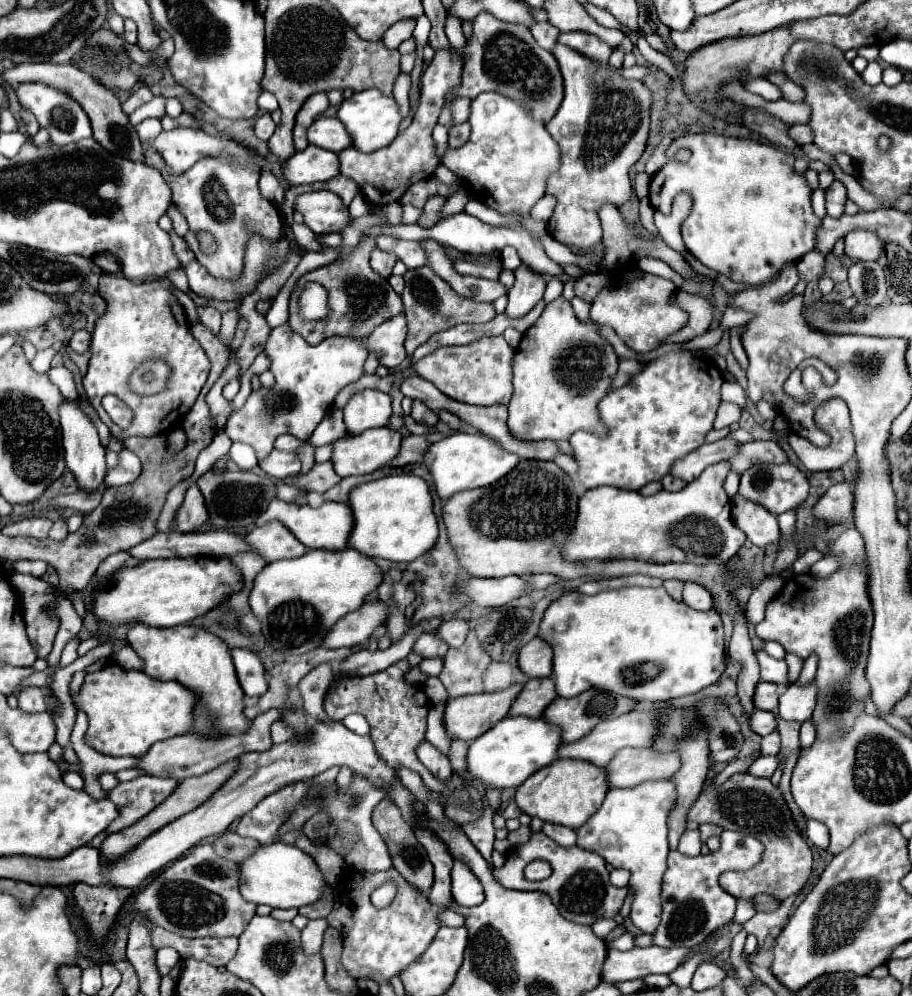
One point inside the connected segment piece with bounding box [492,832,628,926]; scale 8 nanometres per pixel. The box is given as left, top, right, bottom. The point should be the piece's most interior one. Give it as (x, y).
(579, 886)

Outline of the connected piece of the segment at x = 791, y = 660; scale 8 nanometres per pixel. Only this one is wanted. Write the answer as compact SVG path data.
M786 654L784 660L786 660L786 664L788 664L788 680L790 680L790 682L796 682L798 676L800 676L800 672L802 672L804 660L798 658L796 654Z

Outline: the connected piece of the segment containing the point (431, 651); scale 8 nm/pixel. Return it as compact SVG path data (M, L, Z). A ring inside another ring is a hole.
M424 632L416 640L416 646L414 646L414 652L418 652L424 658L428 658L428 656L444 656L446 650L448 650L446 642L442 642L438 638L438 634L434 634L434 632Z

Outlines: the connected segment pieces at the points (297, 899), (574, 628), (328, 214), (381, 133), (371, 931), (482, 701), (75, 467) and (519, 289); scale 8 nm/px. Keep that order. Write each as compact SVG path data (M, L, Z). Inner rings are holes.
M284 842L258 846L246 860L238 864L238 874L242 874L242 898L254 904L268 904L272 908L300 908L312 904L320 898L322 888L326 886L314 858L302 852L300 848Z
M620 588L596 596L566 592L546 608L538 638L546 640L554 652L552 676L556 694L562 698L574 698L590 688L600 688L634 698L636 702L674 700L718 682L724 672L724 630L720 614L714 608L708 612L692 610L684 602L670 598L664 588Z
M314 190L298 196L296 208L304 216L304 224L314 234L342 232L350 224L350 212L338 198L338 194L328 190Z
M366 90L366 92L356 92L352 94L348 100L344 100L338 108L338 114L336 114L346 130L350 132L350 138L352 138L352 146L360 152L374 152L378 148L384 148L388 146L396 134L398 134L398 124L402 120L400 112L398 112L398 106L394 102L392 96L384 96L380 94L378 90Z
M390 868L386 872L372 872L372 874L354 874L354 870L348 870L342 884L350 906L352 906L352 918L354 924L344 938L342 948L342 966L344 970L354 978L370 978L370 980L384 980L402 974L406 966L416 962L420 954L424 954L434 940L440 922L436 916L436 908L430 904L428 896L410 886L398 870ZM386 880L394 880L398 884L398 894L394 902L382 910L374 908L370 902L370 894L376 886L380 886Z
M510 686L500 692L448 700L444 710L446 732L450 734L450 738L466 742L478 738L508 714L510 704L520 690L522 686Z
M64 402L60 406L60 424L62 424L62 444L64 444L64 458L68 470L74 474L76 484L82 492L96 492L98 486L104 482L106 476L106 460L104 460L104 446L100 444L98 430L92 424L92 420L76 406L70 402Z
M524 264L514 270L516 282L508 292L508 306L506 306L506 316L508 318L524 318L540 300L546 288L546 282L542 276L526 268Z

